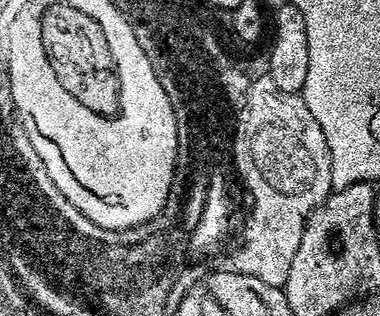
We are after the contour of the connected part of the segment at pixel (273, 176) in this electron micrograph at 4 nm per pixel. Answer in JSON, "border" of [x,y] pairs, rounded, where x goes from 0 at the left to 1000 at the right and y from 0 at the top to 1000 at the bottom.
{"border":[[[703,234],[661,256],[629,373],[621,497],[671,636],[671,680],[653,709],[650,769],[621,810],[621,845],[632,848],[626,867],[658,867],[700,905],[745,911],[811,687],[876,604],[868,462],[858,462],[858,424],[826,386],[797,301],[737,291]]]}

